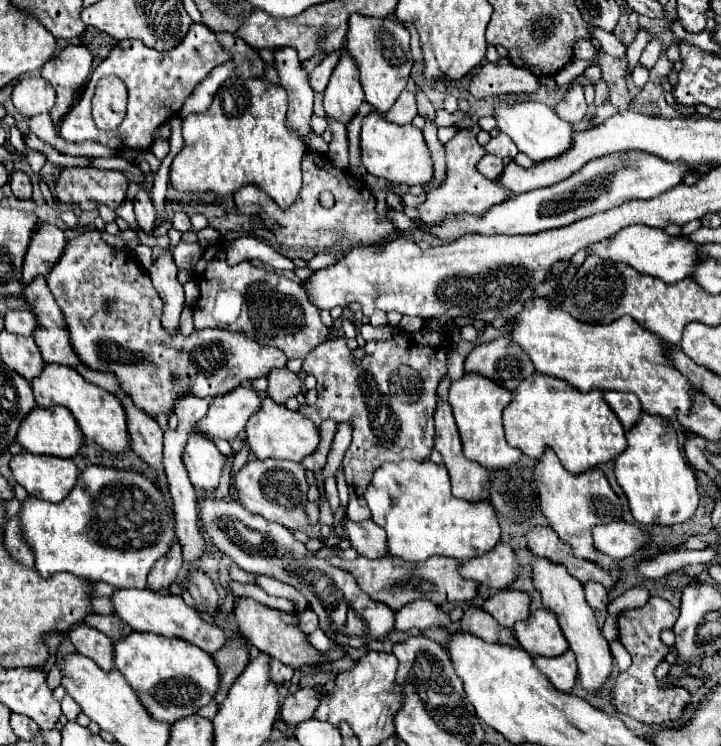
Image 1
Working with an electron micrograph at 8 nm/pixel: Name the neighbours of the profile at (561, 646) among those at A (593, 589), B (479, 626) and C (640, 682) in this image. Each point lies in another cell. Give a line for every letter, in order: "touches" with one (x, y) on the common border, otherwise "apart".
A: apart
B: touches (515, 636)
C: apart

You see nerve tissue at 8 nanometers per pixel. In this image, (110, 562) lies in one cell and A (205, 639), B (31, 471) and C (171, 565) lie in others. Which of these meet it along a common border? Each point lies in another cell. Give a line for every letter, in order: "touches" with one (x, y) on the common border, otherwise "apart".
A: touches (133, 587)
B: touches (61, 500)
C: touches (156, 561)

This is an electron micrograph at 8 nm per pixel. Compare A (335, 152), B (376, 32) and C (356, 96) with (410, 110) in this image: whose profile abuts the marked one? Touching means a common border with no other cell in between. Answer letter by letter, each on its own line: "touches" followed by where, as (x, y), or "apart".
A: apart
B: touches (394, 102)
C: apart

